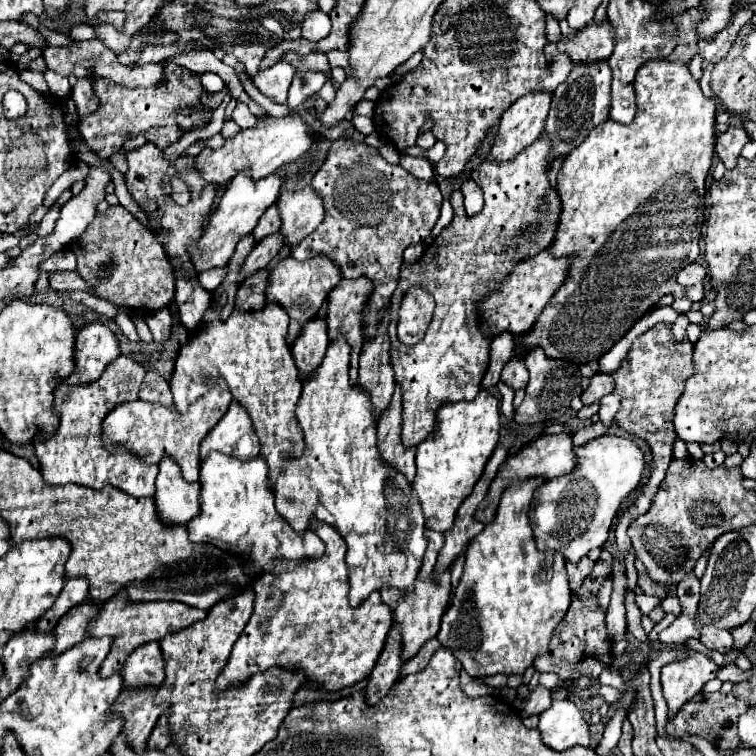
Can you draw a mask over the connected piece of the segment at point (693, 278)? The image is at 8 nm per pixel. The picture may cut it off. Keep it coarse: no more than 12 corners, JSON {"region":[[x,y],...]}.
{"region":[[693,261],[679,271],[677,281],[685,287],[705,281],[707,265]]}

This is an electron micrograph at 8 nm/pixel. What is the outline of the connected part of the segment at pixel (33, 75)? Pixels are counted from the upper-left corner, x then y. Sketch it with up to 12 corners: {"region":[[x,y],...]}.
{"region":[[23,69],[19,79],[33,89],[47,93],[43,73]]}

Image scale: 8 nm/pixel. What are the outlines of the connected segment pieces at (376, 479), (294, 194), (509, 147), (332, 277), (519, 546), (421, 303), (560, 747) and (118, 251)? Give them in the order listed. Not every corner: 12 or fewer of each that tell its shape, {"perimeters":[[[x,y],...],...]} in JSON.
{"perimeters":[[[351,345],[303,381],[301,457],[275,507],[347,541],[349,601],[411,589],[427,547],[407,477],[377,449]],[[311,183],[283,191],[277,205],[287,245],[323,221],[323,199]],[[549,91],[519,97],[489,157],[507,161],[545,129]],[[325,255],[285,257],[271,271],[267,301],[289,317],[289,343],[339,283]],[[511,483],[467,547],[437,639],[471,677],[523,673],[571,605]],[[411,287],[403,299],[397,335],[413,345],[423,339],[435,301]],[[573,699],[539,715],[543,743],[555,751],[591,747],[589,725]],[[125,207],[69,249],[97,297],[145,311],[173,301],[173,267]]]}

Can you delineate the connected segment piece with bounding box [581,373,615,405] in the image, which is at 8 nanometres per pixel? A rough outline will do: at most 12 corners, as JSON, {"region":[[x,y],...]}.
{"region":[[595,373],[587,391],[583,403],[599,401],[613,391],[611,375]]}

